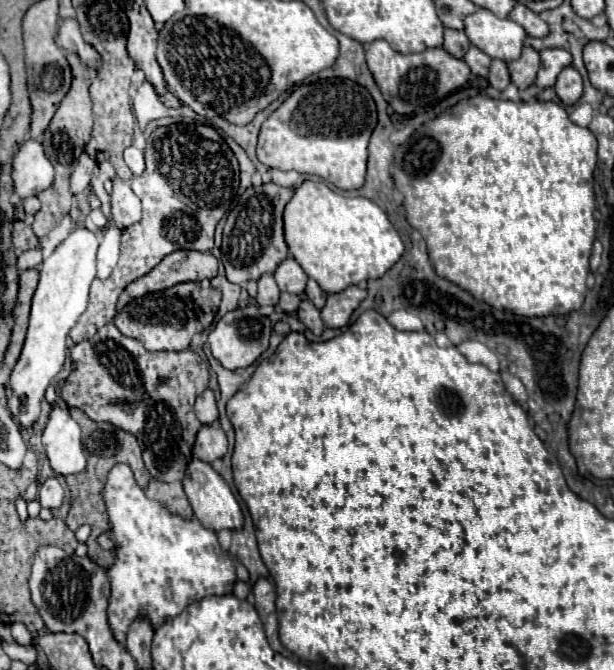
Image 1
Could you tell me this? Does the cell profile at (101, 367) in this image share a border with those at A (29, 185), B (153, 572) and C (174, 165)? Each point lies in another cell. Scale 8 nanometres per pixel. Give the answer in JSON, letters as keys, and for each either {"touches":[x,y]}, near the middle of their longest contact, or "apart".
{"A":"apart","B":{"touches":[166,506]},"C":{"touches":[93,335]}}

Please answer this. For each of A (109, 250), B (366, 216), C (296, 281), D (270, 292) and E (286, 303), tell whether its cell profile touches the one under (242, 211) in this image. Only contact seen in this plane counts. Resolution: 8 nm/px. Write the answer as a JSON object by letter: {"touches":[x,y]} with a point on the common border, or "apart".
{"A":"apart","B":{"touches":[283,223]},"C":{"touches":[280,262]},"D":{"touches":[264,274]},"E":"apart"}

